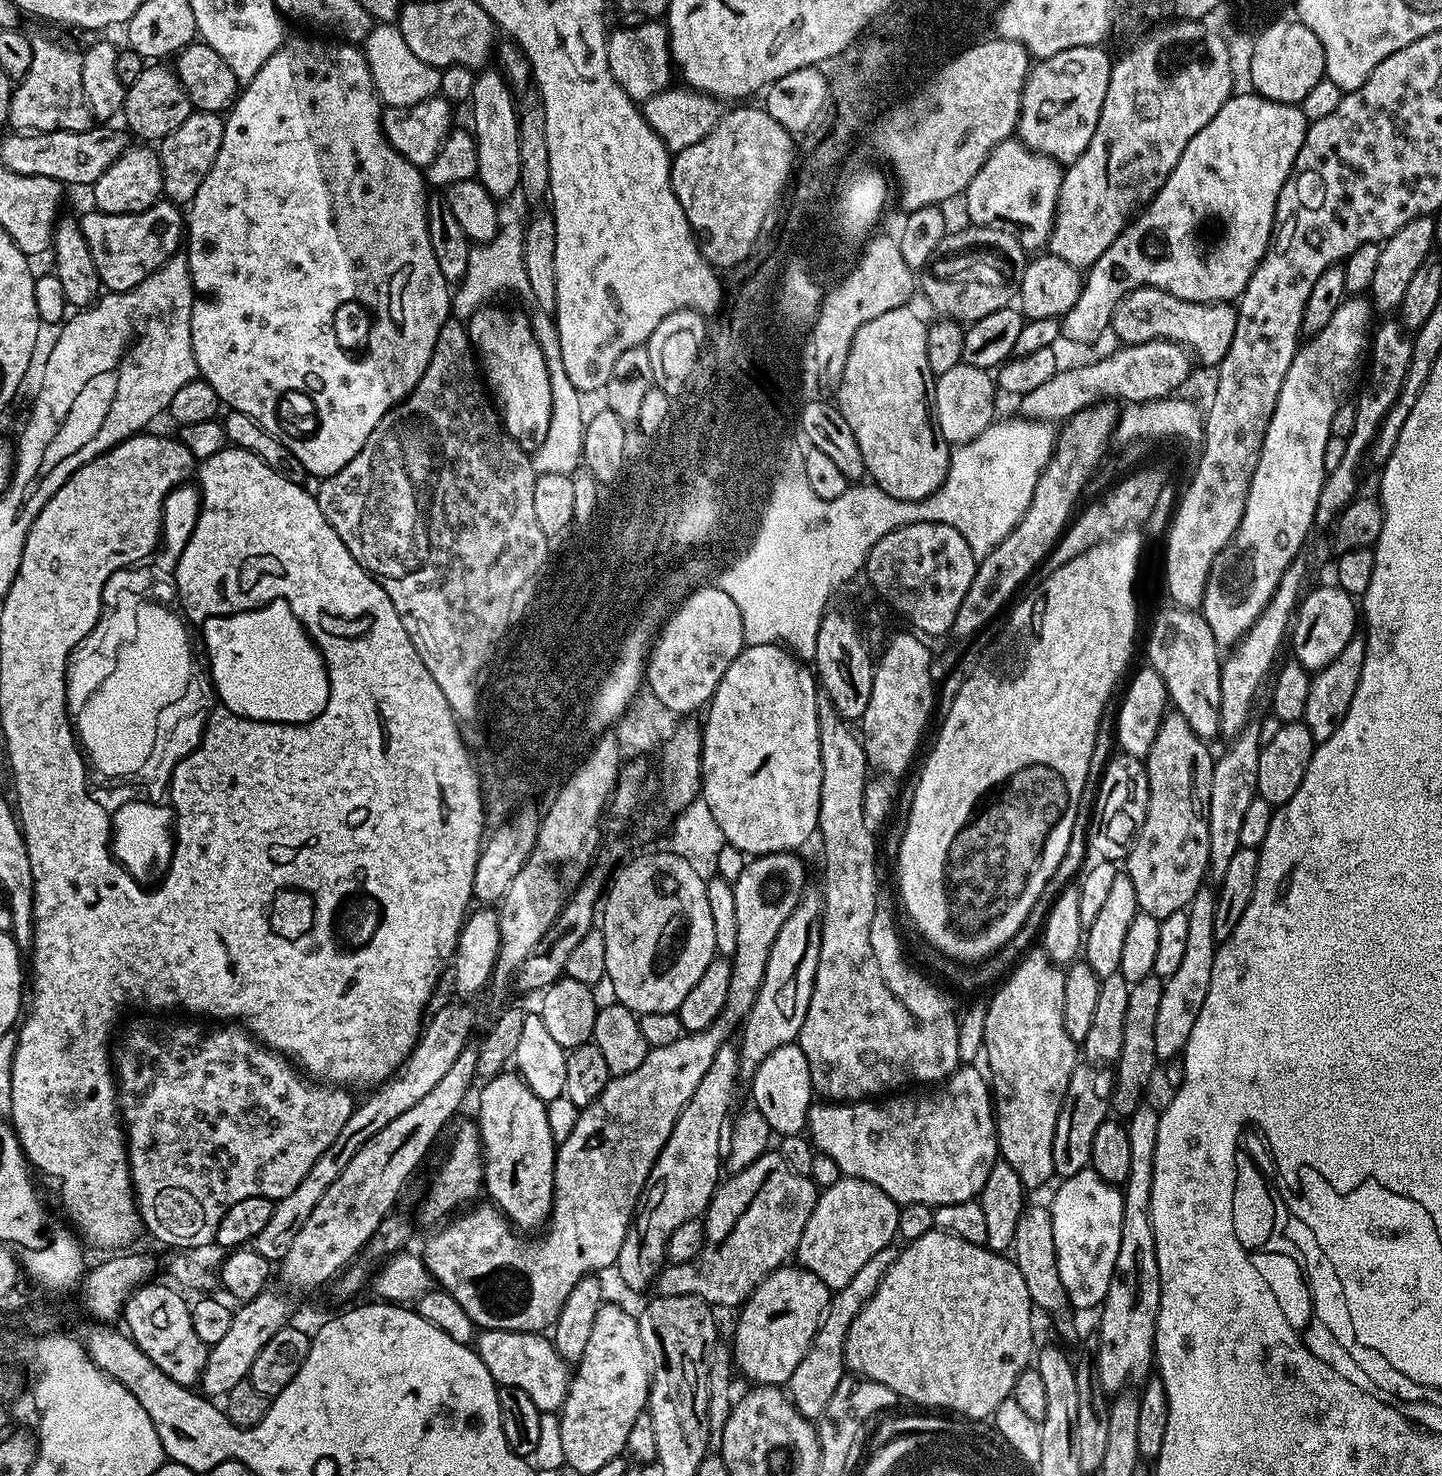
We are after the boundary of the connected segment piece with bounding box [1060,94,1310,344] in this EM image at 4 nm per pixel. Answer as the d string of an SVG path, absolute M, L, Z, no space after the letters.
M1233 94L1229 96L1227 102L1222 106L1222 110L1218 110L1218 114L1214 114L1214 118L1210 122L1206 122L1206 126L1202 126L1202 130L1198 130L1198 134L1194 134L1194 138L1190 138L1186 150L1182 150L1182 154L1178 158L1178 166L1174 166L1170 178L1166 178L1166 182L1160 187L1156 197L1129 223L1123 232L1118 234L1118 238L1114 238L1114 242L1108 247L1106 254L1102 254L1102 258L1098 258L1098 262L1094 262L1091 268L1087 269L1078 294L1078 302L1074 302L1072 309L1060 320L1060 335L1065 341L1068 339L1073 340L1076 344L1088 344L1091 340L1098 339L1103 332L1107 333L1112 322L1112 309L1127 292L1132 292L1135 288L1166 290L1170 294L1174 294L1174 298L1182 298L1186 302L1222 304L1239 301L1254 270L1259 266L1260 259L1268 251L1268 245L1272 243L1280 191L1287 182L1288 175L1292 172L1294 162L1298 158L1298 150L1302 150L1310 123L1304 117L1304 111L1297 105L1267 100L1265 96L1259 94L1251 95Z

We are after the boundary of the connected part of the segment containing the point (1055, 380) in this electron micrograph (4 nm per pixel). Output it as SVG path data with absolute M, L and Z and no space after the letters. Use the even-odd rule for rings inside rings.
M1152 339L1117 349L1098 362L1061 368L1049 381L1019 397L1019 415L1027 420L1058 424L1104 398L1120 398L1128 404L1167 399L1187 380L1193 364L1191 353L1173 340Z

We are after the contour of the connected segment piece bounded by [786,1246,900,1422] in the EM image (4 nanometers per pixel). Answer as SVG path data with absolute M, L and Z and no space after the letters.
M889 1246L878 1250L867 1262L858 1269L858 1274L846 1282L846 1286L835 1289L831 1293L828 1309L824 1311L824 1317L820 1320L818 1330L802 1358L798 1362L794 1374L789 1378L786 1391L792 1398L792 1404L808 1420L816 1422L824 1415L826 1402L830 1402L830 1397L834 1395L834 1389L838 1387L838 1382L846 1375L846 1365L844 1363L844 1339L854 1322L856 1315L864 1309L866 1302L870 1302L872 1295L878 1290L882 1278L886 1278L886 1270L894 1266L898 1258L900 1248Z

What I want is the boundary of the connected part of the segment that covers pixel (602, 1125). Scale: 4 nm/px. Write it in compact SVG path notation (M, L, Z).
M796 852L751 857L733 883L734 906L738 910L738 950L730 958L730 994L726 998L722 1019L716 1020L706 1030L683 1034L668 1046L649 1050L638 1070L611 1077L606 1090L602 1090L596 1101L581 1111L578 1122L574 1122L574 1130L570 1130L570 1138L559 1141L554 1170L556 1192L552 1195L552 1214L542 1232L544 1237L541 1240L525 1239L495 1204L483 1202L453 1215L425 1242L422 1259L433 1281L449 1292L466 1314L470 1314L477 1329L543 1333L556 1323L562 1302L566 1302L570 1290L574 1290L579 1280L589 1274L600 1274L603 1268L611 1269L615 1265L618 1250L622 1250L622 1242L632 1224L632 1217L636 1215L644 1184L662 1146L674 1130L678 1114L682 1114L686 1102L690 1102L690 1094L698 1090L698 1082L702 1082L702 1074L710 1070L714 1054L718 1054L720 1047L729 1039L724 1023L739 1025L754 1006L768 965L770 946L774 938L778 938L786 918L794 914L798 902L805 895L804 864L798 857Z

